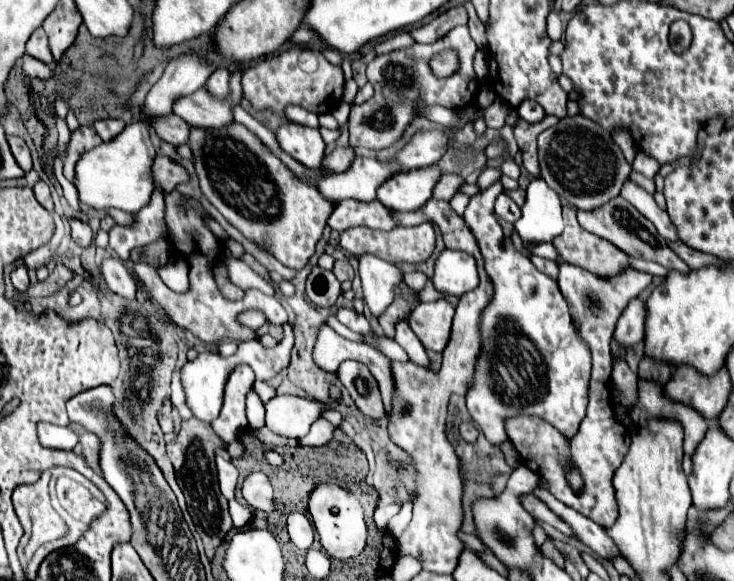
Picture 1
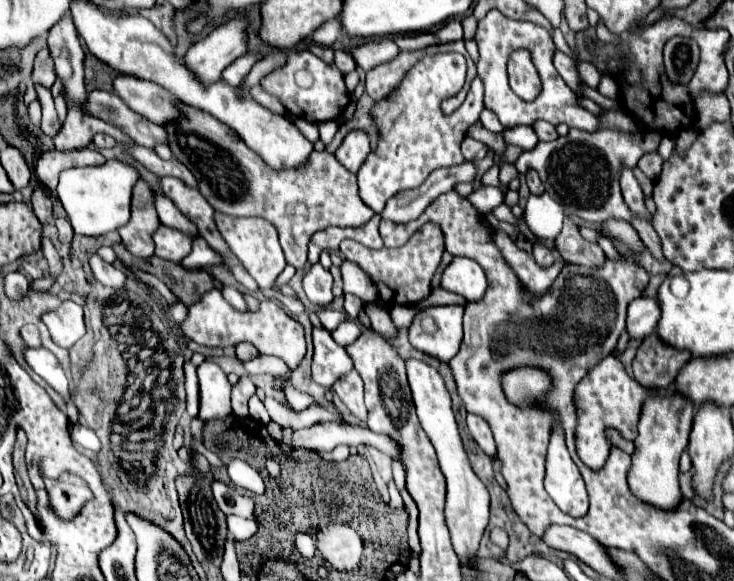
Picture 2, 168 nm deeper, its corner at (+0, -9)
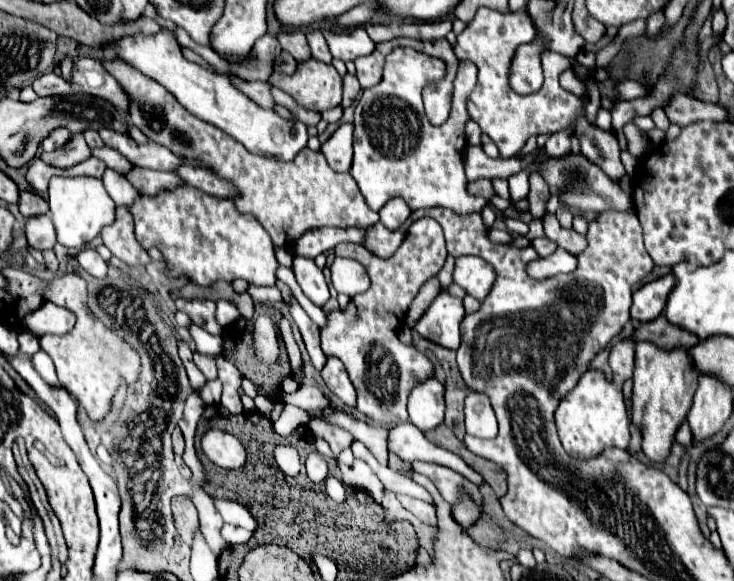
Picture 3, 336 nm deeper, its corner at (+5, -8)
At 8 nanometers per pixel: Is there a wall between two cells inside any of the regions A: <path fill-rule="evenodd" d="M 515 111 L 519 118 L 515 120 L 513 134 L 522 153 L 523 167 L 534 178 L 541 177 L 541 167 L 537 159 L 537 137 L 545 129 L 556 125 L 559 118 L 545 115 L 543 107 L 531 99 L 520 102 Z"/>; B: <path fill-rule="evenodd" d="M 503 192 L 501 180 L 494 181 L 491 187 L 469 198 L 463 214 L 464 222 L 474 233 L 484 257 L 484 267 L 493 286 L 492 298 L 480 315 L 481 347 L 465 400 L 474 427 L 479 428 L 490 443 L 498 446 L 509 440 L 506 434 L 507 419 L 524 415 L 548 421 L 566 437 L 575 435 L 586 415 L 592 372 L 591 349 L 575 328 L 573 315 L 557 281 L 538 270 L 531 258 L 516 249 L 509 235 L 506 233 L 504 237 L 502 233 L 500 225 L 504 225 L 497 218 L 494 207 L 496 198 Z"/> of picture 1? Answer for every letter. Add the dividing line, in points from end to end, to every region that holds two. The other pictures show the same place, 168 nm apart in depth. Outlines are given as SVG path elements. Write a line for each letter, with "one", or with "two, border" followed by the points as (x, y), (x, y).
A: two, border (545, 116), (535, 122), (528, 122), (521, 117), (519, 118)
B: one

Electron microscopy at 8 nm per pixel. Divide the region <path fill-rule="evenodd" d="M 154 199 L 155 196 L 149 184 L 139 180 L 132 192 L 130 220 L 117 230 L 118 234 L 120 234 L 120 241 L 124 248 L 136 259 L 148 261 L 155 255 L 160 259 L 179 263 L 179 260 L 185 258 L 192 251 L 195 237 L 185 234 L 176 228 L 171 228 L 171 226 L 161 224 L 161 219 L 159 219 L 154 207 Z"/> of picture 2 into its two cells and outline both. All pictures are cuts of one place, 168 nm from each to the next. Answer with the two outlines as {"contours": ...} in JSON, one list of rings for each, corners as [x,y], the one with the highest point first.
{"contours":[[[[139,180],[132,192],[130,220],[117,230],[124,248],[136,259],[143,261],[148,261],[155,255],[152,238],[161,224],[154,207],[154,199],[149,184]]],[[[160,224],[154,231],[152,240],[155,245],[155,256],[174,263],[179,263],[192,251],[194,236],[185,234],[171,226]]]]}

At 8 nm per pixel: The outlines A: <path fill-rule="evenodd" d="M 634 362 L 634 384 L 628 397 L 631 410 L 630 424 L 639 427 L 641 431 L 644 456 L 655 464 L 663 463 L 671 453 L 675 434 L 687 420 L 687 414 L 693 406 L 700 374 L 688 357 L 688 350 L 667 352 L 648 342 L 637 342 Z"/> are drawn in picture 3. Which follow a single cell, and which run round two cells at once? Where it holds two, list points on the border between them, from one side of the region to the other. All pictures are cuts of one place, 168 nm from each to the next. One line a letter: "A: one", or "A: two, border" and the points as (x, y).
A: one

